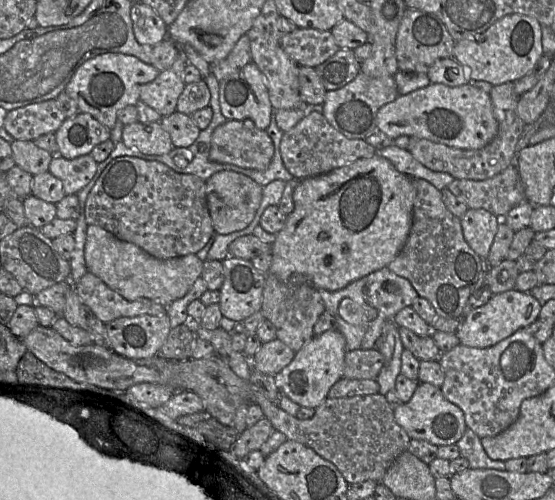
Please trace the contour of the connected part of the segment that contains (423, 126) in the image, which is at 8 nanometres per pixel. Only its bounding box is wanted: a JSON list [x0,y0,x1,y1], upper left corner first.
[377,82,498,150]

